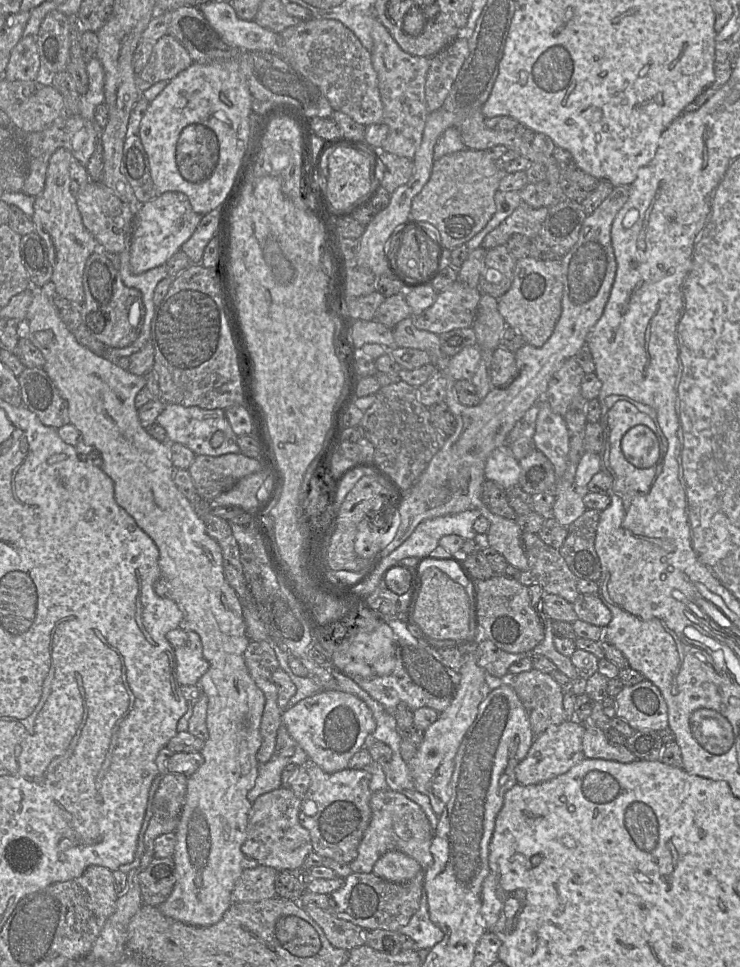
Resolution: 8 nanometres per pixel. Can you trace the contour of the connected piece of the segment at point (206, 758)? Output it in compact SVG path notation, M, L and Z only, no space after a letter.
M33 289L33 300L28 308L26 319L24 322L20 323L21 332L23 328L23 333L21 336L26 336L31 341L31 343L40 350L45 359L43 370L47 373L47 375L57 388L59 394L67 403L70 424L72 424L80 432L82 441L87 446L90 446L94 451L96 451L97 454L99 454L102 460L101 469L112 479L114 483L114 497L117 504L122 507L130 516L133 517L138 527L143 532L145 532L156 545L159 551L159 568L161 573L160 579L154 585L155 592L161 597L172 599L178 605L183 613L182 627L187 630L192 630L199 635L202 644L203 656L209 662L209 669L197 683L197 686L200 688L201 693L206 695L208 698L206 713L208 738L204 742L204 746L200 751L200 754L203 757L203 764L192 775L190 775L187 780L185 802L179 814L179 824L177 826L177 829L175 830L177 841L173 859L176 869L176 883L172 892L166 898L165 902L158 907L158 909L165 916L190 926L212 926L222 919L225 912L231 906L232 891L234 889L234 885L243 872L241 861L244 857L244 854L241 851L241 846L246 840L248 814L250 812L252 804L249 802L247 794L254 787L256 778L259 774L259 762L257 761L256 754L262 743L260 725L265 706L265 696L250 676L244 659L244 652L249 645L250 640L246 634L246 624L243 617L243 601L239 598L236 591L229 585L225 578L222 551L219 544L207 534L205 525L196 514L192 504L178 490L173 481L173 473L175 467L172 464L170 457L169 443L156 440L140 424L138 409L135 407L135 398L137 394L146 386L145 377L137 376L130 373L128 370L122 369L116 364L114 360L105 358L103 356L98 356L78 343L73 334L68 330L68 328L60 318L59 312L50 298L50 292L48 292L47 290Z

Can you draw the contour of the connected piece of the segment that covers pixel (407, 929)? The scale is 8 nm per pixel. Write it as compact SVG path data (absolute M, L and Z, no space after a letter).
M424 886L419 909L411 917L409 923L401 926L397 932L412 938L418 949L432 949L434 945L443 939L443 931L430 920Z

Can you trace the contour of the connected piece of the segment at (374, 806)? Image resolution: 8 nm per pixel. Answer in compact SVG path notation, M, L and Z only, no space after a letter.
M390 788L373 792L370 798L371 821L358 846L357 857L349 863L352 872L370 873L376 861L388 851L400 851L415 859L425 871L433 863L430 851L434 831L421 807Z

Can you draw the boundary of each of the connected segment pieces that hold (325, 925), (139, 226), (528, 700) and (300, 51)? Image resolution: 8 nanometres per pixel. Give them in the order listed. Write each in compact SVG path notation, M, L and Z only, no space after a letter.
M316 906L304 907L305 912L319 925L332 946L350 951L365 944L362 928L335 917Z
M166 192L134 208L134 230L130 243L130 268L135 275L165 265L180 250L198 226L201 215L196 213L188 197L181 192Z
M532 668L508 679L525 707L534 736L565 721L564 692L551 674Z
M302 20L280 34L282 58L297 72L313 82L328 99L334 111L347 114L355 122L368 126L383 123L383 104L380 97L377 73L372 65L371 53L362 45L356 35L338 20Z

